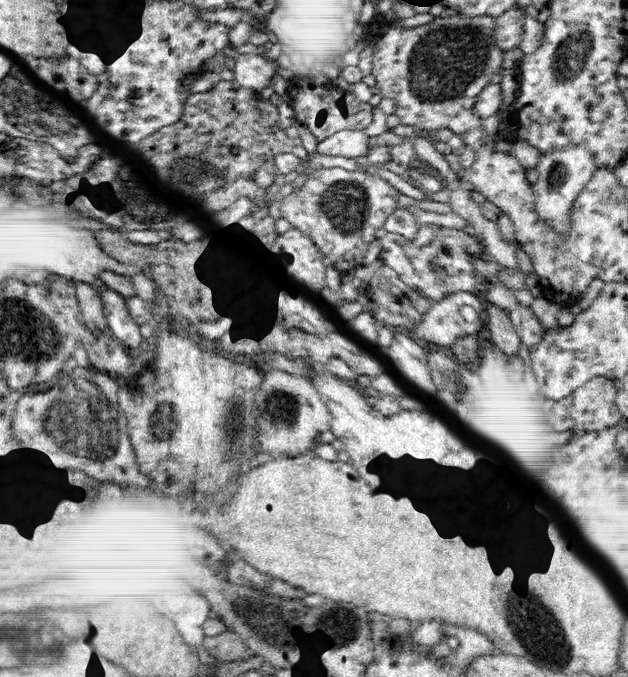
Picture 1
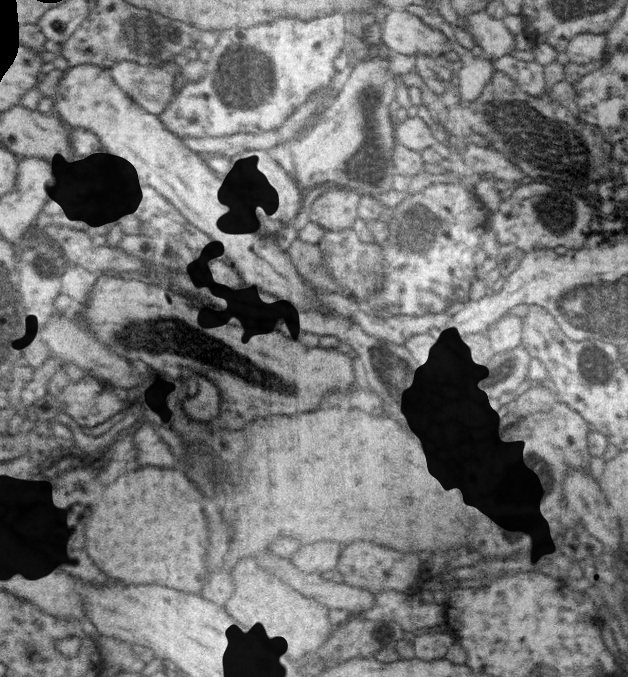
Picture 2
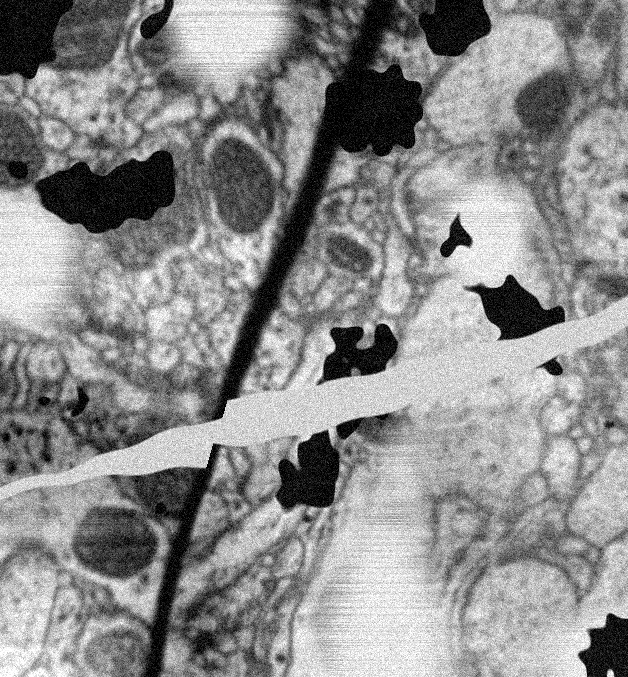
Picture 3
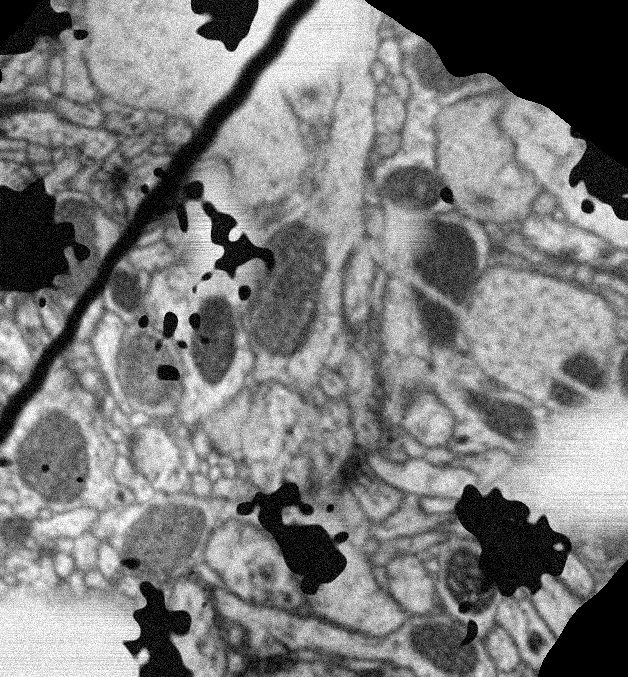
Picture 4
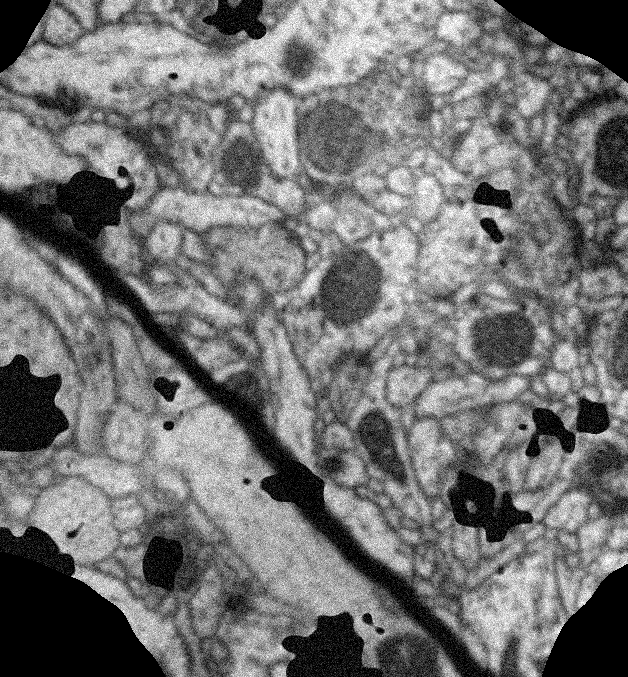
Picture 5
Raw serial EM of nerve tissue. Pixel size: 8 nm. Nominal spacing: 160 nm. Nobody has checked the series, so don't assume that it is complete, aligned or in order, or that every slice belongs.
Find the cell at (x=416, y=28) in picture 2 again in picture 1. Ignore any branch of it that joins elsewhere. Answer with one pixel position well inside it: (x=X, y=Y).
(x=251, y=71)

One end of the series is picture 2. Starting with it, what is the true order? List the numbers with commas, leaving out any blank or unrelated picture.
2, 3, 5, 1, 4

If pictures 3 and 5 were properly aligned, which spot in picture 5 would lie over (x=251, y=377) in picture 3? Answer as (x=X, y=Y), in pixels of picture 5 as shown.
(x=313, y=295)

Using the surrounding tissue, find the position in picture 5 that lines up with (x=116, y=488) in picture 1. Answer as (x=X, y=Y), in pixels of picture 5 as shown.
(x=118, y=367)

